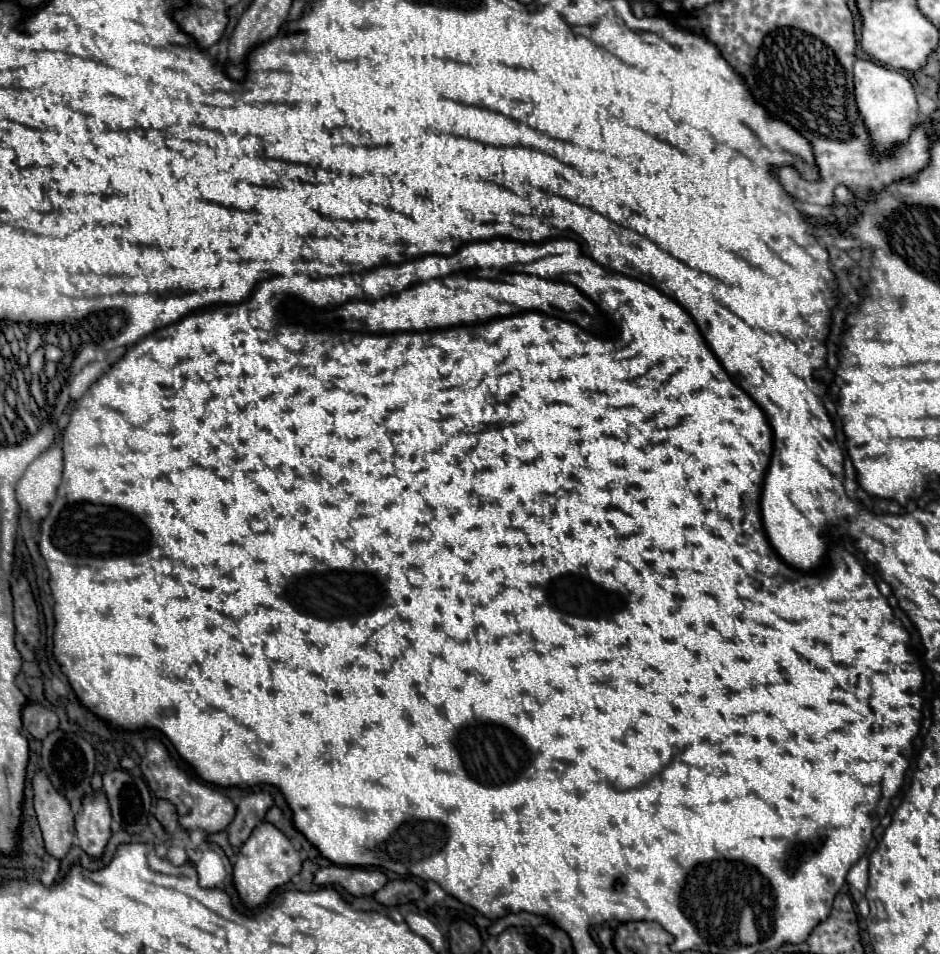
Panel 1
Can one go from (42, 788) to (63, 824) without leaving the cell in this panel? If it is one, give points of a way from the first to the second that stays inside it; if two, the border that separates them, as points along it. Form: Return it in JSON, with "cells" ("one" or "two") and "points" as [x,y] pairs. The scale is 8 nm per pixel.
{"cells":"one","points":[[54,806]]}

